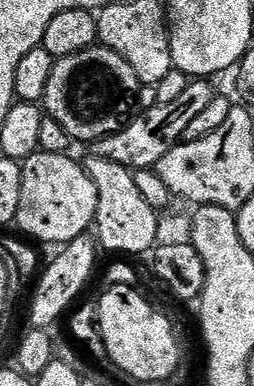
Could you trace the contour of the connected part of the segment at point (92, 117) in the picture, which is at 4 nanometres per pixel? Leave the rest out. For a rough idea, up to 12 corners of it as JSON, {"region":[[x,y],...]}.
{"region":[[101,47],[55,60],[44,109],[75,142],[136,116],[136,71]]}

